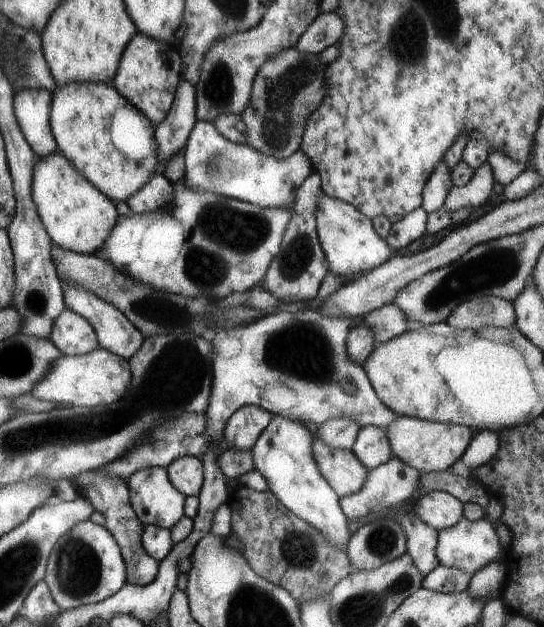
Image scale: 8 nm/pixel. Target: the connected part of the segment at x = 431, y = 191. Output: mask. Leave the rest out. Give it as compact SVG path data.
M440 161L437 169L432 173L423 188L422 209L428 214L441 209L452 187L450 170L447 169L444 161Z

